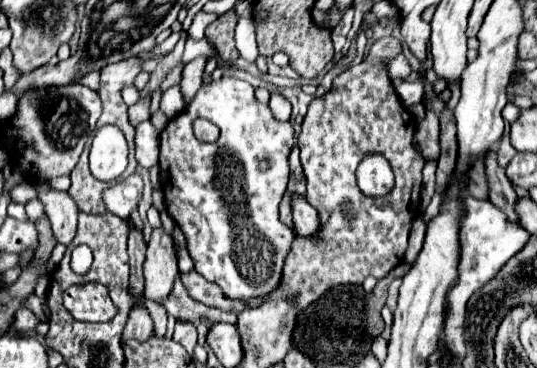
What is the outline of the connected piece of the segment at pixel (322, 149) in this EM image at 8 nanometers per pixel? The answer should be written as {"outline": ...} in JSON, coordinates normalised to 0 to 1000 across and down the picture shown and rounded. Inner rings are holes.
{"outline":[[[723,98],[700,109],[667,179],[626,207],[618,245],[577,277],[562,359],[555,364],[555,402],[574,489],[570,538],[596,582],[596,636],[588,636],[588,647],[551,636],[544,679],[529,707],[521,777],[510,799],[499,799],[499,810],[466,810],[462,821],[432,815],[417,810],[413,788],[369,739],[339,745],[339,766],[361,815],[443,853],[458,837],[533,810],[551,842],[566,842],[618,777],[674,777],[685,750],[708,761],[752,707],[760,636],[782,560],[790,429],[771,402],[775,332],[745,277],[723,207],[723,163],[737,158],[745,141],[749,120],[741,103]],[[689,413],[711,418],[737,478],[734,511],[711,538],[678,533],[663,505],[659,467],[670,435]]]}

